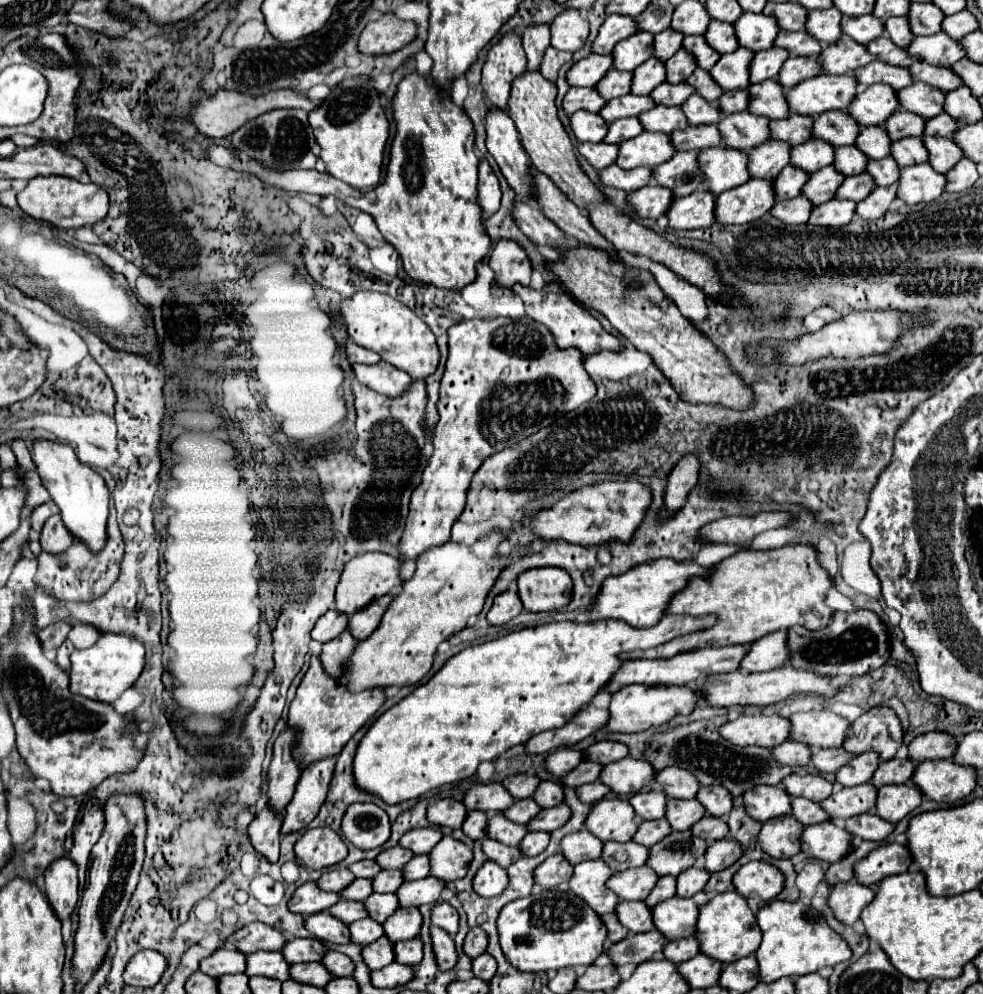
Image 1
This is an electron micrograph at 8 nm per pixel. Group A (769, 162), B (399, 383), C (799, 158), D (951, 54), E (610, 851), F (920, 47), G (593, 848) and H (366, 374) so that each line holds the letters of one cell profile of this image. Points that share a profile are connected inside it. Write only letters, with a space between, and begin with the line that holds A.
A
B H
C
D F
E
G

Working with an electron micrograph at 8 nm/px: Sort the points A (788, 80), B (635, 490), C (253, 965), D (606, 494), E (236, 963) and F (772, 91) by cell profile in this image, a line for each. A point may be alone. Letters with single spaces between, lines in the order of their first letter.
A
B D
C
E
F

